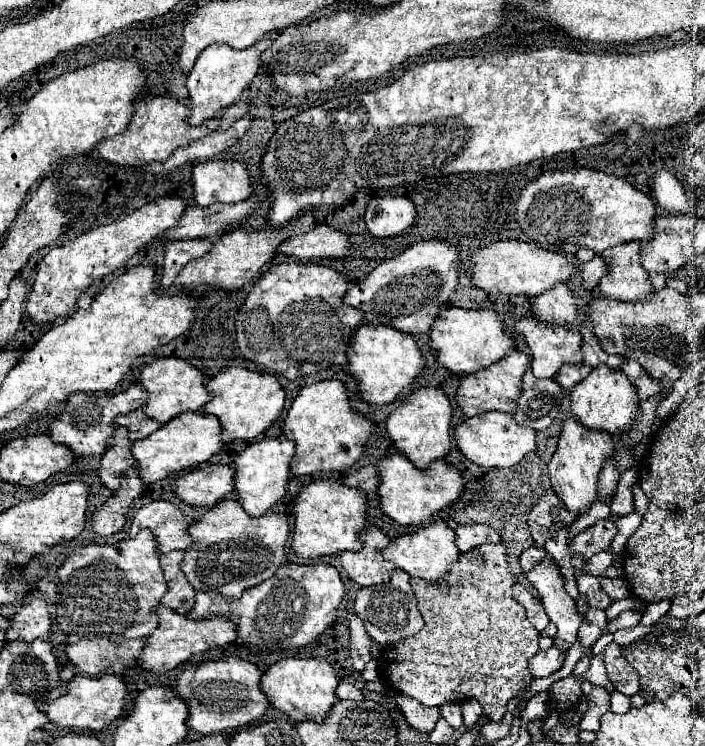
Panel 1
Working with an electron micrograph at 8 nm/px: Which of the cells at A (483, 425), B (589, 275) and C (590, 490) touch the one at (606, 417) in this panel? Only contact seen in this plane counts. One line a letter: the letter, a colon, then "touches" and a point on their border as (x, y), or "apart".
A: apart
B: apart
C: touches (590, 427)

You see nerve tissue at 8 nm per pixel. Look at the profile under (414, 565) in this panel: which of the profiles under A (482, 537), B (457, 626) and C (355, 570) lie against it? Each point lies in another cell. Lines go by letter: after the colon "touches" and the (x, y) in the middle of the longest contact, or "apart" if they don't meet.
A: touches (454, 540)
B: touches (442, 577)
C: touches (384, 557)

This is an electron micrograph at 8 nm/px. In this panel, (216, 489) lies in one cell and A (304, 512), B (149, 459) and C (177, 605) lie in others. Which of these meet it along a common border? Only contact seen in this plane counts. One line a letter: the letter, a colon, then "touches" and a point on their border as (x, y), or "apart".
A: apart
B: touches (191, 468)
C: apart

